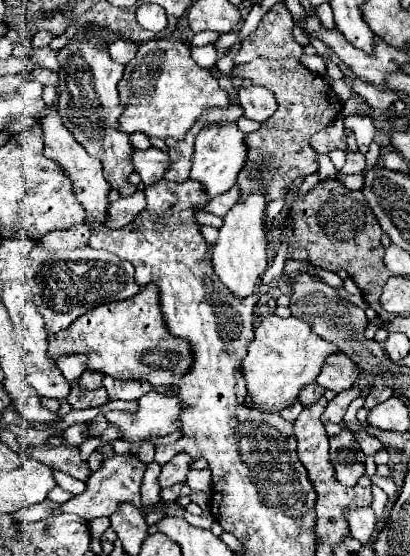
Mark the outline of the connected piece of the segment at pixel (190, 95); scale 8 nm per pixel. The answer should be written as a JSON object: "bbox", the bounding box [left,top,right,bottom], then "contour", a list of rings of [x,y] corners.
{"bbox":[119,39,229,139],"contour":[[[155,39],[139,45],[135,59],[125,65],[119,97],[125,107],[119,129],[127,133],[141,131],[147,137],[159,139],[183,139],[205,109],[229,105],[229,95],[219,87],[211,71],[199,67],[191,59],[191,49],[173,39]]]}

